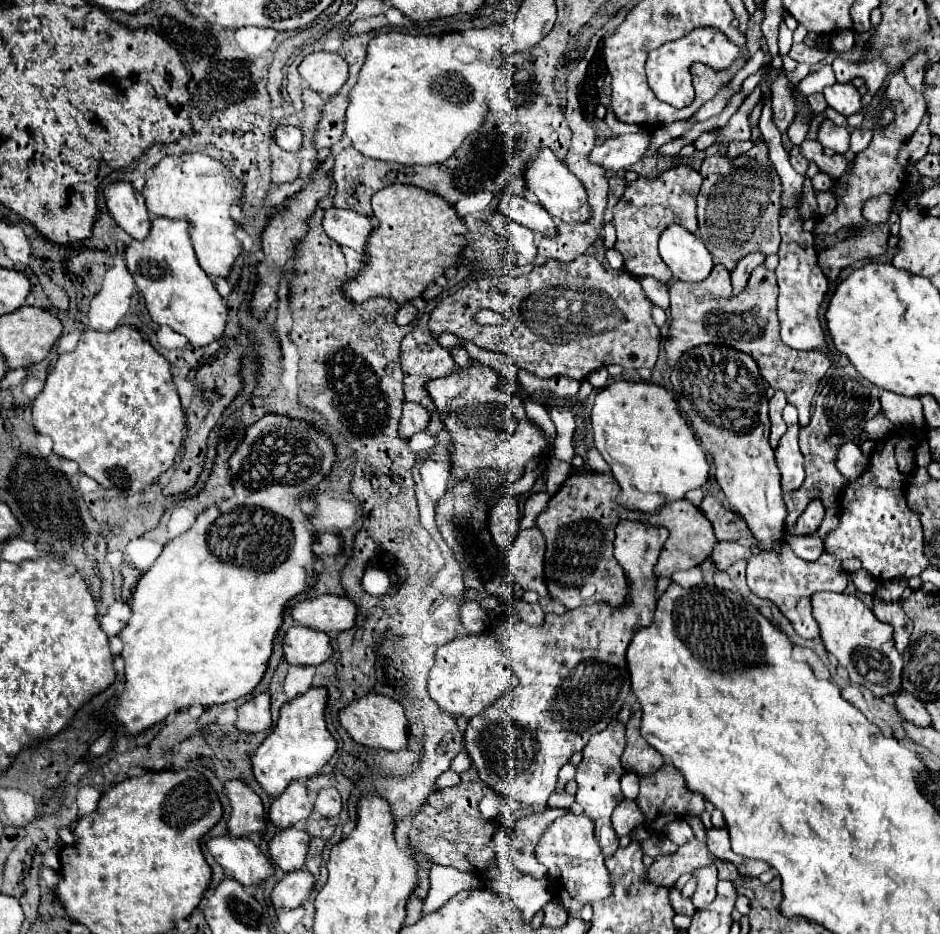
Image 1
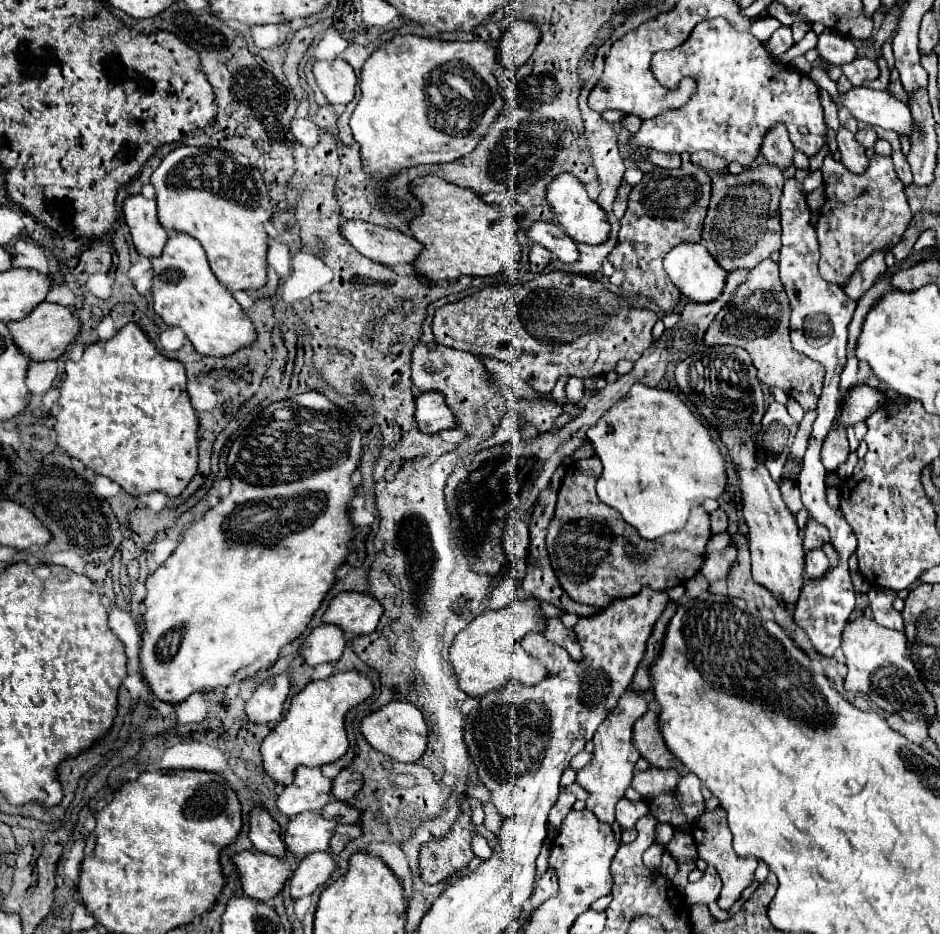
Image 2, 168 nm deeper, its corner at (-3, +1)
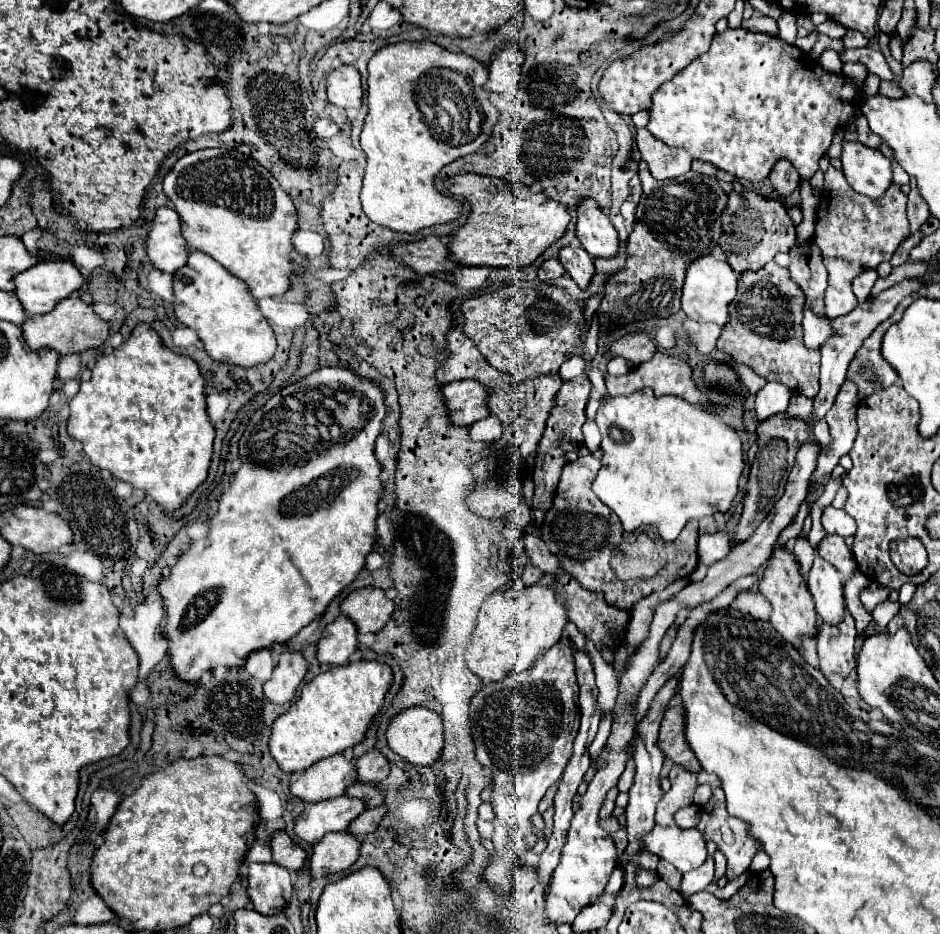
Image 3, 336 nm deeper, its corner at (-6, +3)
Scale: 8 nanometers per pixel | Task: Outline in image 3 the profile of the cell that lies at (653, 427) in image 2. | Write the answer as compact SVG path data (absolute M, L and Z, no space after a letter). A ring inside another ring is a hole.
M651 388L631 396L607 398L595 418L601 430L601 470L593 482L593 492L621 520L625 532L653 526L663 540L675 540L693 518L703 518L715 510L727 512L739 490L739 476L745 466L737 432L713 412L685 402L679 396L655 396Z

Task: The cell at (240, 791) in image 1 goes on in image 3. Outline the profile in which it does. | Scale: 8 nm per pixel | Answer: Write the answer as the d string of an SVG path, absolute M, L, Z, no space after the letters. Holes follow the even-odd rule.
M279 830L279 832L273 832L271 834L271 840L269 840L269 846L271 846L271 852L273 852L273 862L291 870L291 872L297 872L303 862L305 862L305 850L295 844L287 832Z

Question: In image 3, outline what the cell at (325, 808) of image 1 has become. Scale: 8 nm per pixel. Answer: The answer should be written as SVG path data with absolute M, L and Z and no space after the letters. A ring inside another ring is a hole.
M371 750L355 760L355 770L357 770L357 782L379 784L389 774L389 762L377 750Z

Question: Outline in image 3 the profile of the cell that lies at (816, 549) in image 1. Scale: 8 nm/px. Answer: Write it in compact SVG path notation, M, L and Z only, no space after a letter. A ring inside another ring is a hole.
M815 556L813 568L807 576L807 586L815 600L817 614L825 622L831 622L831 624L839 622L843 618L845 598L843 598L843 578L835 570L835 566Z

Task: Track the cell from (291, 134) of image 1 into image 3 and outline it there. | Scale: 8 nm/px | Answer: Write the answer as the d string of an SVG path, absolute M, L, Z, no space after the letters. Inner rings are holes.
M317 120L313 124L313 132L315 132L317 138L329 140L329 138L333 138L339 132L339 126L335 122L331 122L331 120Z

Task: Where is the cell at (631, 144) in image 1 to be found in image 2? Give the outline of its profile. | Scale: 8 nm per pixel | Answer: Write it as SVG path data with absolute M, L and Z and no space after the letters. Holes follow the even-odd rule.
M712 18L698 24L682 46L670 52L658 52L652 58L652 72L658 80L668 82L670 74L690 76L696 80L696 92L690 100L676 110L662 112L650 120L642 122L638 134L632 136L634 148L656 148L658 152L676 152L676 154L692 154L698 150L708 150L712 154L722 156L726 162L738 162L748 168L760 156L760 144L764 136L772 130L776 122L782 122L790 134L790 142L796 150L804 152L812 158L826 144L826 124L820 106L820 88L806 74L798 74L798 70L790 66L782 66L750 32L740 32L728 24L724 18Z

